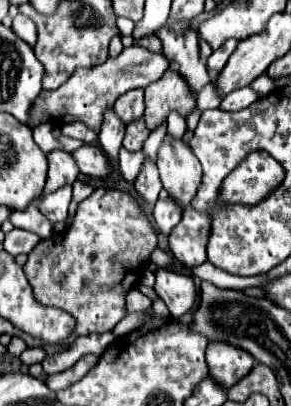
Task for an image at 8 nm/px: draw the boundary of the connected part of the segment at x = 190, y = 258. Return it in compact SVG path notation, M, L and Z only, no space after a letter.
M193 207L185 209L183 219L169 235L169 247L179 263L185 267L197 267L207 261L205 245L209 237L209 215L195 211Z

